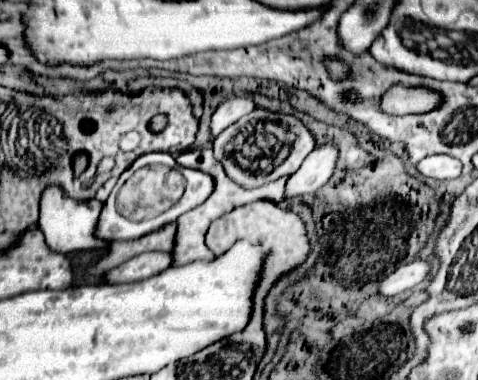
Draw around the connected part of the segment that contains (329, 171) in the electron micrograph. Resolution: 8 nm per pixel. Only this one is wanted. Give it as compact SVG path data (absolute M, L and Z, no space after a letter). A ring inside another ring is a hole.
M334 142L316 148L296 170L288 182L288 198L304 196L320 190L334 174L338 164L338 146Z

